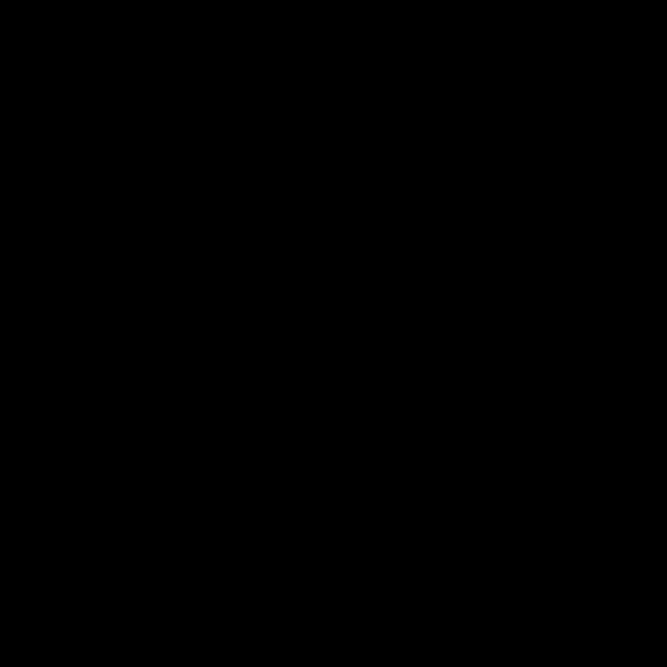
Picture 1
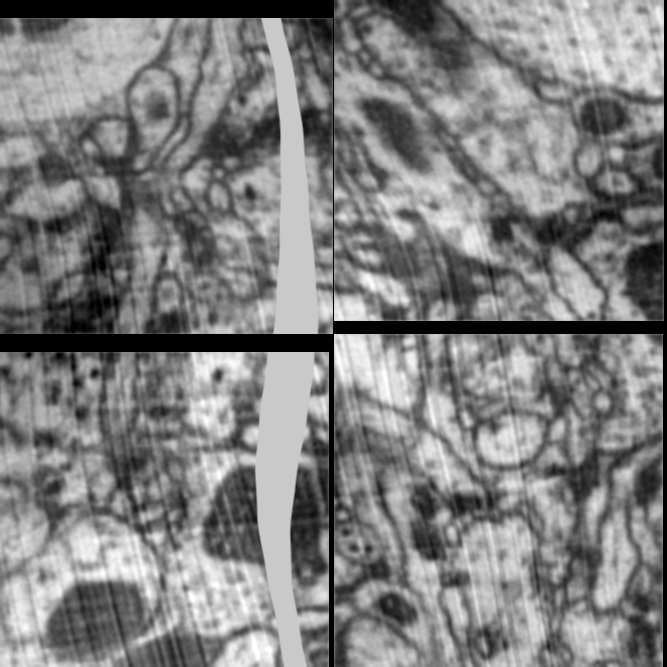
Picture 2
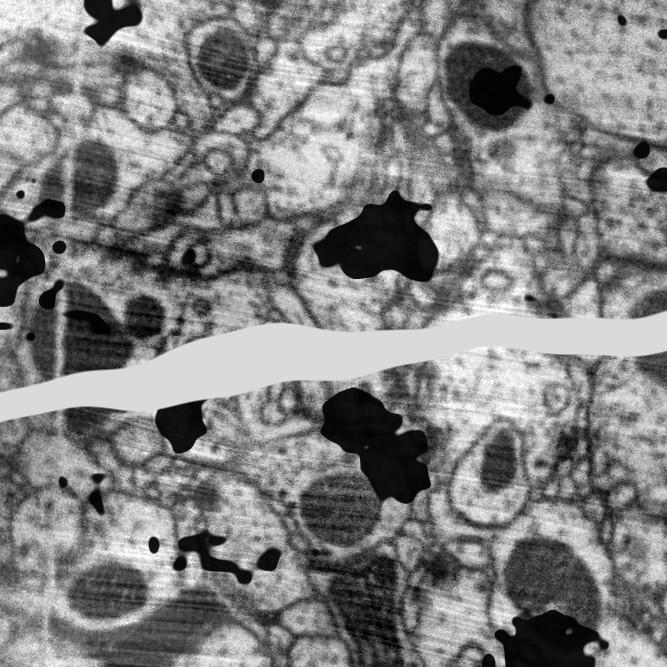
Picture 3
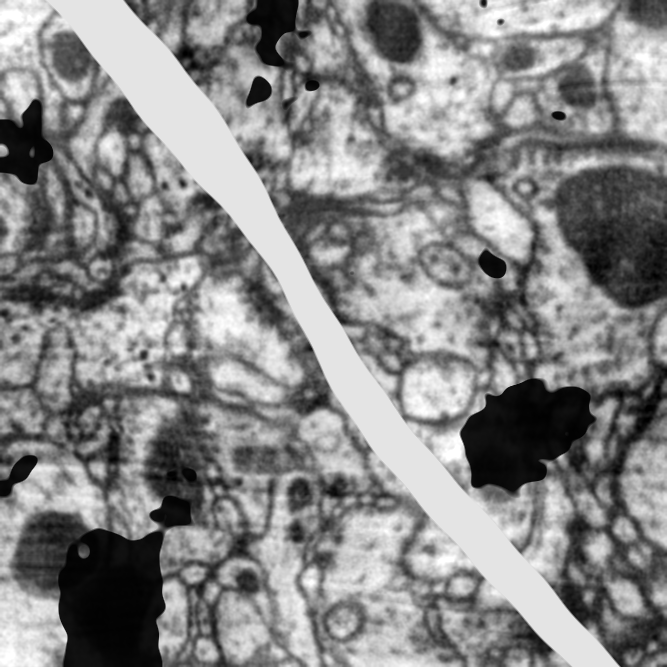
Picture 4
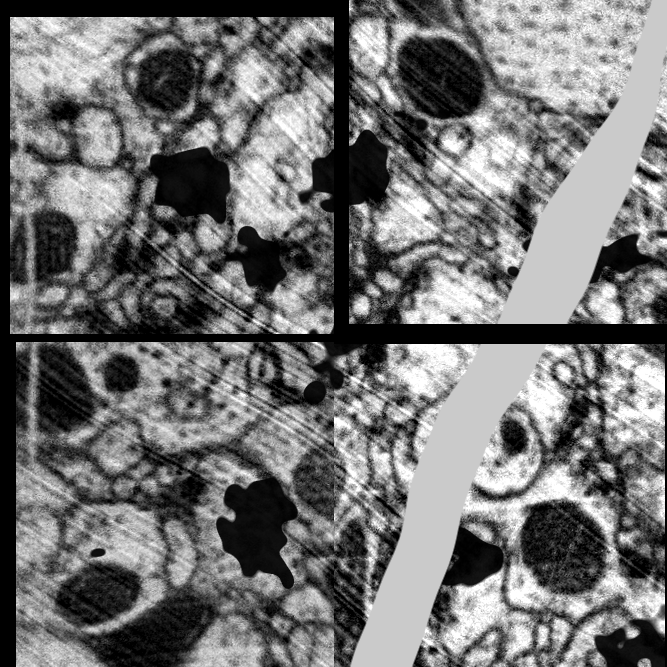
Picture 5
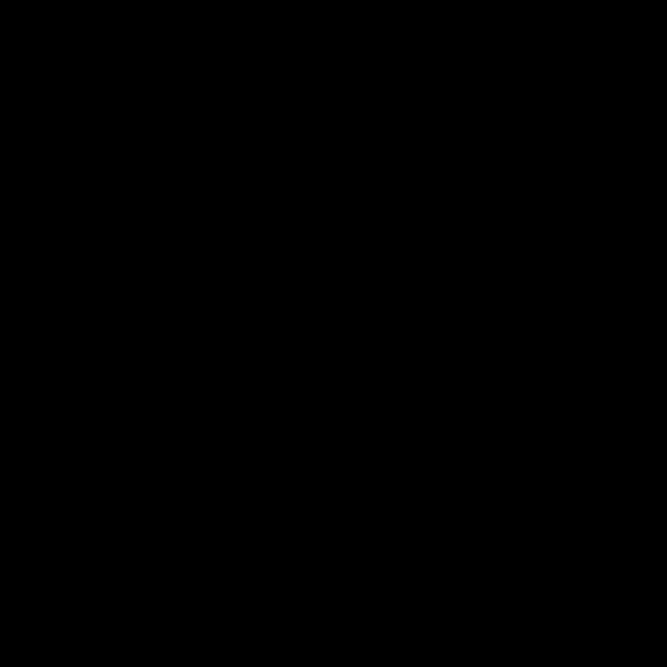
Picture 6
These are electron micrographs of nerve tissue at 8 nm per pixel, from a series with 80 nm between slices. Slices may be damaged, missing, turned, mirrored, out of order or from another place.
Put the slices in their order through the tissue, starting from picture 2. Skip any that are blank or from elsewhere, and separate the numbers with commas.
2, 4, 5, 3

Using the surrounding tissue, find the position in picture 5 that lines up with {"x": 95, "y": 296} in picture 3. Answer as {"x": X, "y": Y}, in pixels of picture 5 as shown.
{"x": 67, "y": 358}

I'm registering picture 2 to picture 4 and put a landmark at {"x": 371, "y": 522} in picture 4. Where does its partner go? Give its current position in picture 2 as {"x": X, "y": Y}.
{"x": 492, "y": 538}

